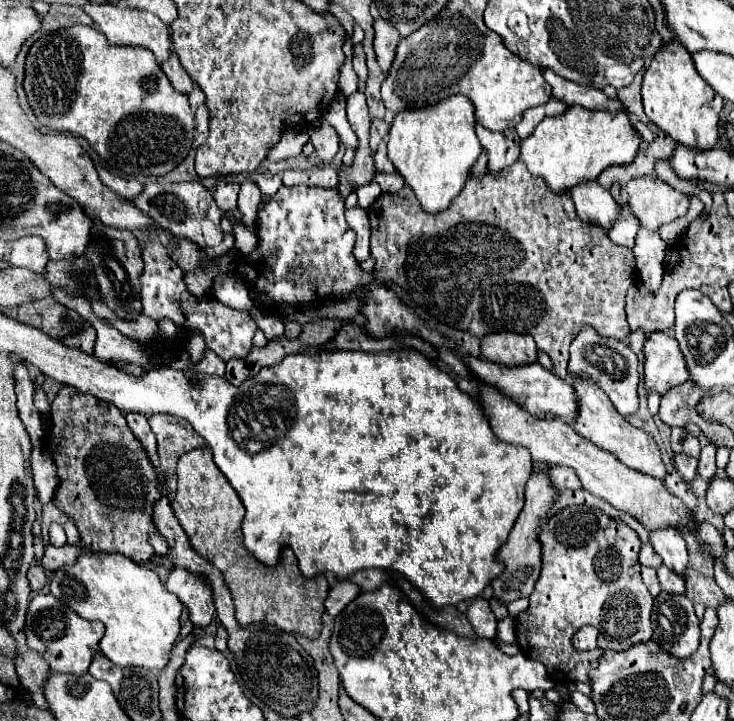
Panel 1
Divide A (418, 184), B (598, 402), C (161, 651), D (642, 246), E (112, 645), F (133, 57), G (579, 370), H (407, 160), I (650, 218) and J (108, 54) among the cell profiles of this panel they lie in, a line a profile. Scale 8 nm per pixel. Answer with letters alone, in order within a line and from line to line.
A H
B
C E
D
F J
G
I

